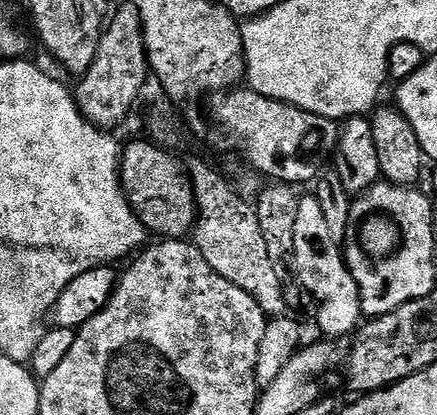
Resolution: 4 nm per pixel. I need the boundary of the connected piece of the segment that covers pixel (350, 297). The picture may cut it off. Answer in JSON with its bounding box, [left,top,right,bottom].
[295,195,363,337]

